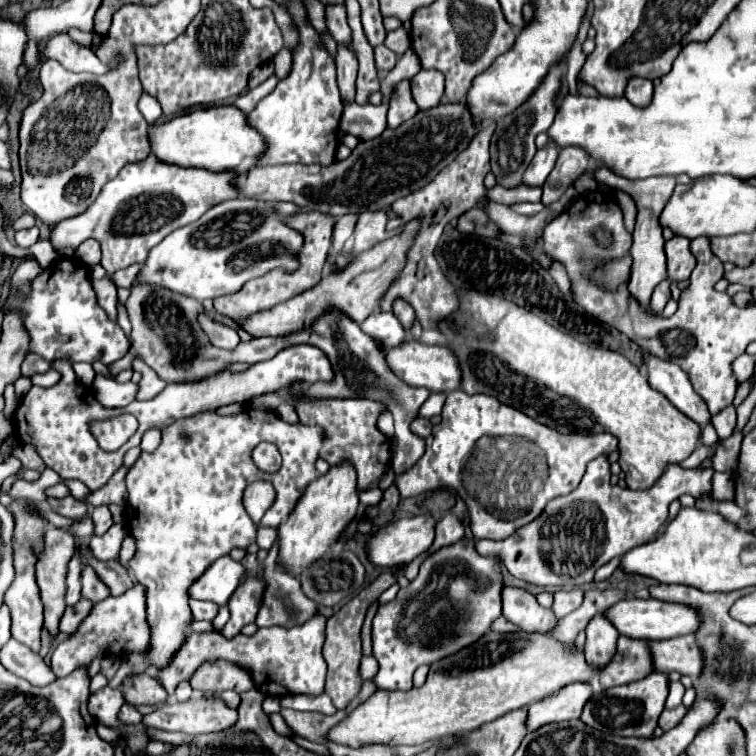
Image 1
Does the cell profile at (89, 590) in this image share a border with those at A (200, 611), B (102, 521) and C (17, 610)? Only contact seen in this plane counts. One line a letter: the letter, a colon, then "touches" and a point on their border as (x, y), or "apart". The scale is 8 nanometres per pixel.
A: apart
B: apart
C: apart

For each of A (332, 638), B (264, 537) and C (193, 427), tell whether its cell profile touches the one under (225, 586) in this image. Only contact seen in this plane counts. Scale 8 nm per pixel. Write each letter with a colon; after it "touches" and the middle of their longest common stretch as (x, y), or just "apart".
A: apart
B: apart
C: touches (202, 573)

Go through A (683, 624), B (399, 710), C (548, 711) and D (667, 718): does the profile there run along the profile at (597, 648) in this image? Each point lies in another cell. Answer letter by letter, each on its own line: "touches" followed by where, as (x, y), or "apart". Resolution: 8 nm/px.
A: touches (611, 622)
B: touches (590, 663)
C: apart
D: apart

